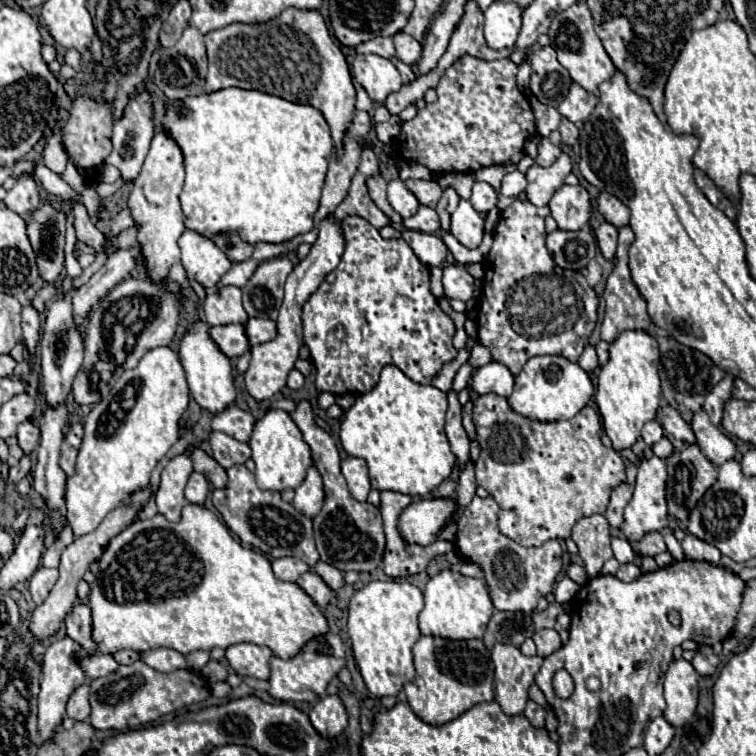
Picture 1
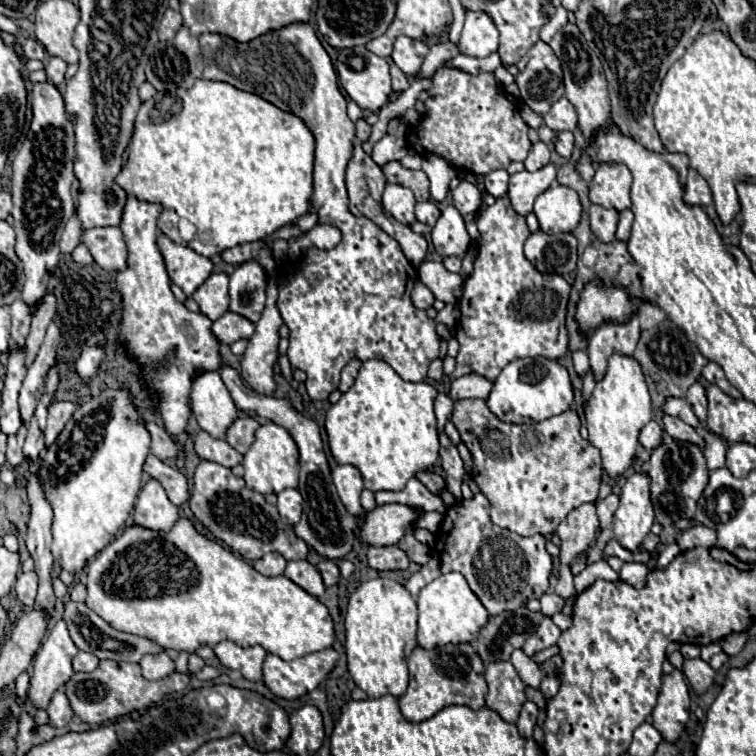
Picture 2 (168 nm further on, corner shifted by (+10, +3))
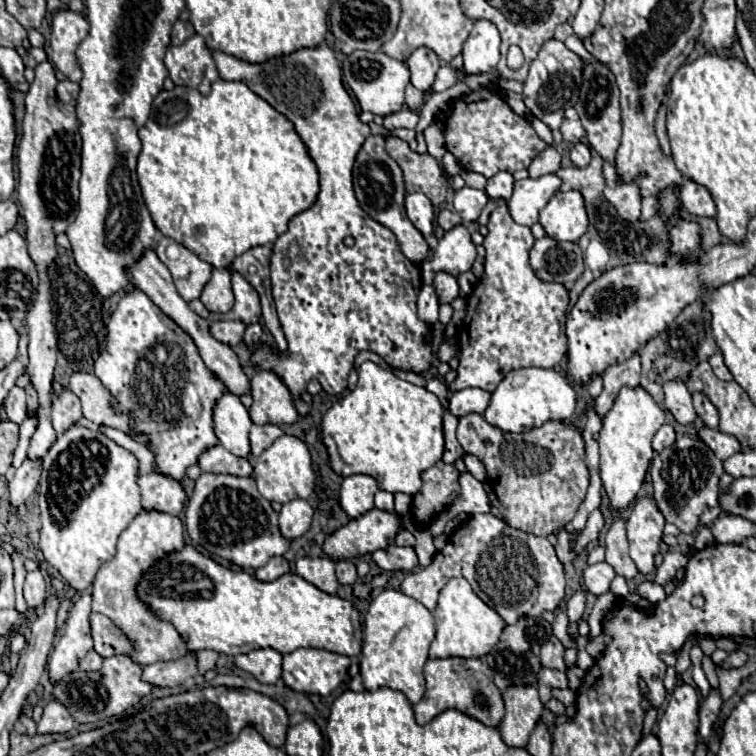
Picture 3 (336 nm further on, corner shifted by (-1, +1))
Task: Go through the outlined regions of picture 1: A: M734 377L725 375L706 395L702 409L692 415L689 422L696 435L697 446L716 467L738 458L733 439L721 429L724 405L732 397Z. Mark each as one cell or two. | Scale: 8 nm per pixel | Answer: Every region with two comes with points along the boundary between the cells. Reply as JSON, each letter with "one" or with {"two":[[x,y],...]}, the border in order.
{"A":{"two":[[702,409],[707,413],[709,419],[720,427]]}}

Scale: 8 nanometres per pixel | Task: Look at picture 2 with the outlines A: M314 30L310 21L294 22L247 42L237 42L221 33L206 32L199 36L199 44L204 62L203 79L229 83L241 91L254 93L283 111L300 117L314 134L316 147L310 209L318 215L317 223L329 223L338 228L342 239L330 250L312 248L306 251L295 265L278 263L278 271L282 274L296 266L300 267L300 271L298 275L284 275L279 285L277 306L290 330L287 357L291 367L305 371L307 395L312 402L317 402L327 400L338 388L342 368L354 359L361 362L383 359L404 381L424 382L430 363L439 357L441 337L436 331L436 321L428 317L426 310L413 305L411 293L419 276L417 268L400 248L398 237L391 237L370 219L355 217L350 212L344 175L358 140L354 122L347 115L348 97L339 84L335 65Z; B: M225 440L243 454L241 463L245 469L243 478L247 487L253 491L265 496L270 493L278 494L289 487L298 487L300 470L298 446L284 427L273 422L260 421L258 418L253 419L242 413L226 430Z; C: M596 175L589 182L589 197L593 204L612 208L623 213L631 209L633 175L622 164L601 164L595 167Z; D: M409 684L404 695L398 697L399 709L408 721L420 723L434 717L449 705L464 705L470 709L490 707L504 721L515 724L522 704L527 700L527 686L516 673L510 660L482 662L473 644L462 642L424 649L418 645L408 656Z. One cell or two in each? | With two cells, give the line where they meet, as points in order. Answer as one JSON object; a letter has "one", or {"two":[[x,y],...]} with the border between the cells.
{"A":"one","B":{"two":[[262,421],[253,432],[253,440],[246,449],[245,454]]},"C":"one","D":{"two":[[486,664],[484,666],[484,679],[487,686],[484,697],[485,705]]}}

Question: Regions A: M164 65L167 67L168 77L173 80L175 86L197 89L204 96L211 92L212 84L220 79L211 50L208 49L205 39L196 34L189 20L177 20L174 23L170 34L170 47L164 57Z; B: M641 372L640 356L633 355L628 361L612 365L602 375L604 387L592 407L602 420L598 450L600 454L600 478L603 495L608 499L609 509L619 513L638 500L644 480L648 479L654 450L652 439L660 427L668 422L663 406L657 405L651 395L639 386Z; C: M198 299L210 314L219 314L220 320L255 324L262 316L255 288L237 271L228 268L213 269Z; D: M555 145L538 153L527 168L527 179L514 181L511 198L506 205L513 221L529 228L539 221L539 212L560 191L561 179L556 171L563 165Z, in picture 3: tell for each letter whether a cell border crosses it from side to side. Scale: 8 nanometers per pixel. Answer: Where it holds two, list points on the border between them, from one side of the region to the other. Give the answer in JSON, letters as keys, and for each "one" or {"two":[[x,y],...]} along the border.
{"A":{"two":[[196,34],[189,36],[180,44],[170,46]]},"B":{"two":[[640,386],[634,388],[624,386],[616,396],[614,403],[604,414],[602,420]]},"C":{"two":[[231,270],[230,285],[234,300],[230,309],[219,314]]},"D":{"two":[[555,174],[543,174],[536,178],[528,177]]}}

